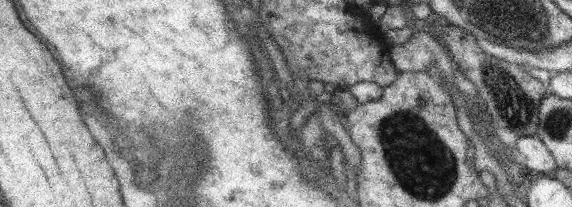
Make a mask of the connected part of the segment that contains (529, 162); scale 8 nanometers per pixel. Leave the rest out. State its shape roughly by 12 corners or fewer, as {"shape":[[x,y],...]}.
{"shape":[[517,136],[512,153],[528,173],[552,174],[544,142]]}

